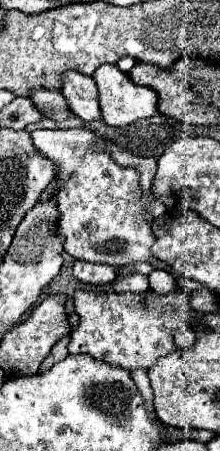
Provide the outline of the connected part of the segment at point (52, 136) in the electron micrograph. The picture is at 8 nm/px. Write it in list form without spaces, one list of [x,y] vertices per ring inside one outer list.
[[[42,129],[32,133],[34,147],[58,165],[58,231],[66,237],[64,249],[74,259],[112,267],[150,261],[150,247],[154,243],[152,215],[146,209],[148,199],[144,199],[138,185],[138,173],[116,165],[108,153],[94,151],[92,145],[98,139],[102,137],[90,129]]]

